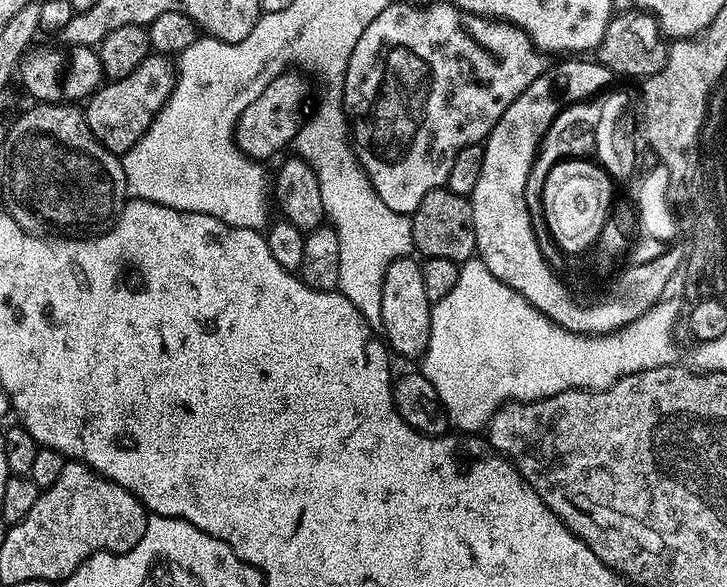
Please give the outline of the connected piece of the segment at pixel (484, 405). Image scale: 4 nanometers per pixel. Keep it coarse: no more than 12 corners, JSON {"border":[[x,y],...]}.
{"border":[[460,264],[422,371],[449,425],[673,363],[676,304],[571,332]]}

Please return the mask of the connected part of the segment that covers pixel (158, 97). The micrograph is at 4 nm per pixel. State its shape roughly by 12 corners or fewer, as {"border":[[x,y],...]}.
{"border":[[150,54],[87,97],[102,147],[128,152],[175,88],[177,69]]}

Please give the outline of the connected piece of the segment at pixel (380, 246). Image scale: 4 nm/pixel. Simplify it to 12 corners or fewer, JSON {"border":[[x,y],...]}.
{"border":[[324,104],[296,130],[338,234],[338,291],[380,330],[390,262],[413,251],[412,217],[364,173],[350,124]]}

